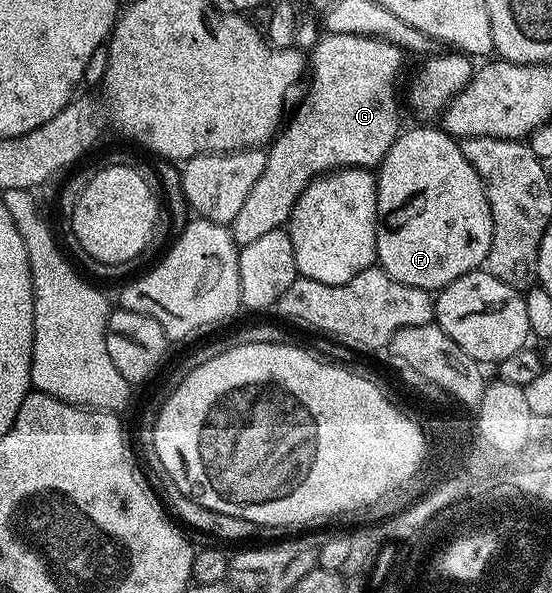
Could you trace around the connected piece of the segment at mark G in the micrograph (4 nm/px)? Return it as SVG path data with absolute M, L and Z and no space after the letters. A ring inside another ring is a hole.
M325 33L322 36L313 47L313 56L310 54L307 59L309 88L297 112L288 116L273 142L268 144L263 177L255 181L247 201L243 201L231 225L238 248L251 245L251 241L263 237L263 233L282 230L289 222L295 201L299 201L303 189L307 189L309 182L317 176L326 175L329 171L340 171L343 167L380 168L383 157L387 157L387 149L391 149L403 130L401 111L397 108L397 78L407 58L406 52L387 41L376 39L374 35Z

